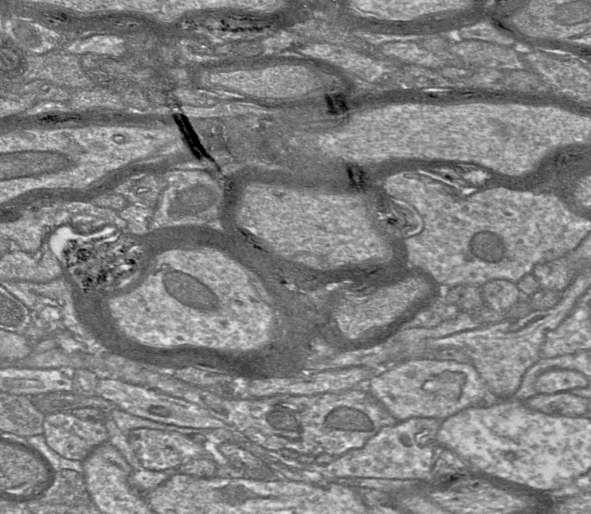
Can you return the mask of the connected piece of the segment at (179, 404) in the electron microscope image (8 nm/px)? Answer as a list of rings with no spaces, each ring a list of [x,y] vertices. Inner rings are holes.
[[[100,375],[96,386],[96,395],[112,403],[131,415],[148,419],[157,423],[175,425],[195,429],[217,429],[227,427],[223,421],[213,417],[200,406],[184,399],[173,397],[152,389],[124,382],[115,375]]]

